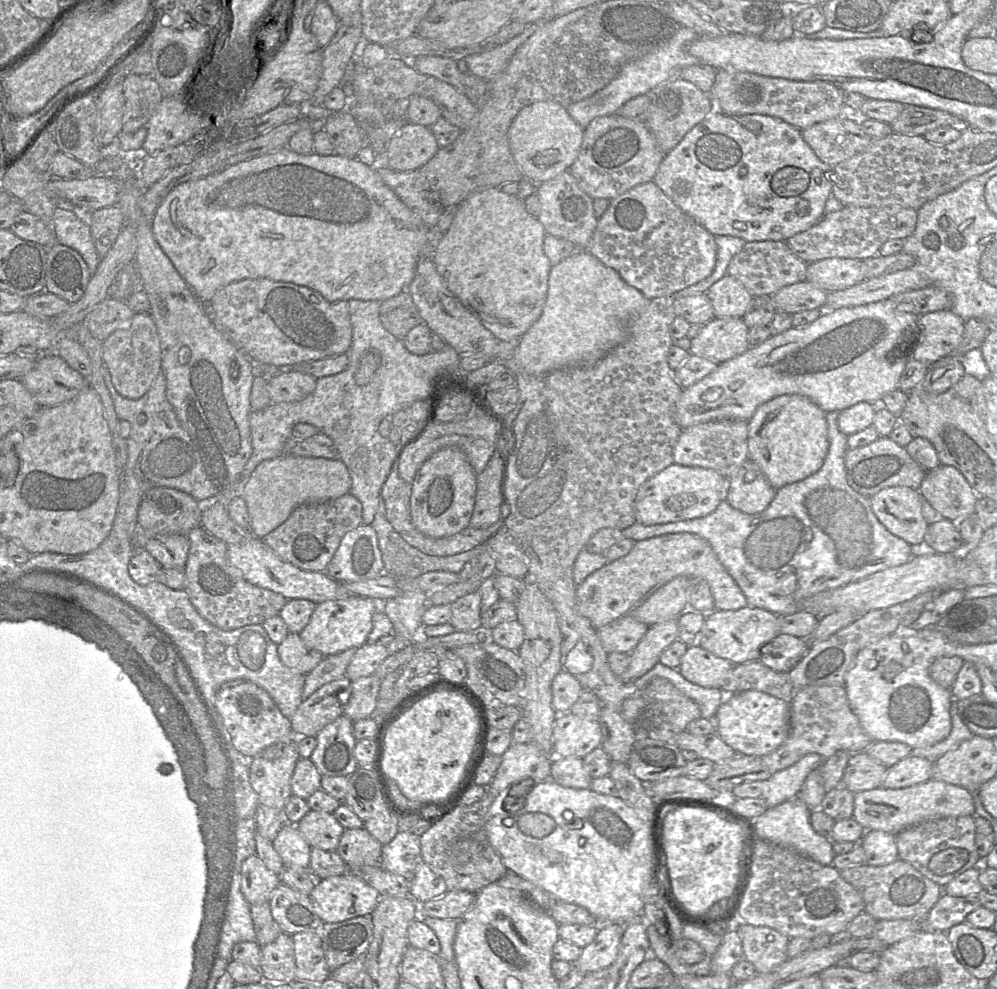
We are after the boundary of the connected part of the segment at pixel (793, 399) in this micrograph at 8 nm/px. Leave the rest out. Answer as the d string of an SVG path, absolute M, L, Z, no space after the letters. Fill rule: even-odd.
M787 394L775 397L761 404L748 421L748 458L760 467L776 490L817 472L828 449L826 413L804 396Z

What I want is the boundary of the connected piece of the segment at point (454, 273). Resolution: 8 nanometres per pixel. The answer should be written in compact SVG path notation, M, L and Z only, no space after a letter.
M488 188L458 205L450 228L436 246L433 263L449 291L485 328L499 340L518 341L540 318L547 299L552 264L543 251L545 236L544 226L526 211L523 200L499 188Z

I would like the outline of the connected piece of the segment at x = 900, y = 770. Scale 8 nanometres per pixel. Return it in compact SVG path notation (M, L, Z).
M909 755L888 767L880 787L898 789L926 782L932 778L934 762L920 756Z

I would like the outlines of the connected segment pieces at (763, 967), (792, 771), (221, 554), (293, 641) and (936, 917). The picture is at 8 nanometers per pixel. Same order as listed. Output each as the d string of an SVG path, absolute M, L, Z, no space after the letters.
M740 926L738 933L744 958L751 962L757 973L767 973L784 963L790 938L767 926Z
M816 753L803 756L790 767L775 772L770 778L763 781L762 798L768 808L773 808L785 801L795 799L808 776L808 774L819 767L824 758Z
M202 526L187 534L189 553L185 565L185 587L183 590L196 611L212 625L222 630L234 630L251 624L262 624L279 615L288 599L282 594L249 583L242 572L234 567L227 557L225 542Z
M288 633L278 645L278 655L283 664L303 674L308 674L324 658L323 654L308 647L297 633Z
M943 893L924 919L924 929L947 932L951 927L966 921L968 914L981 907L978 895L965 897Z

